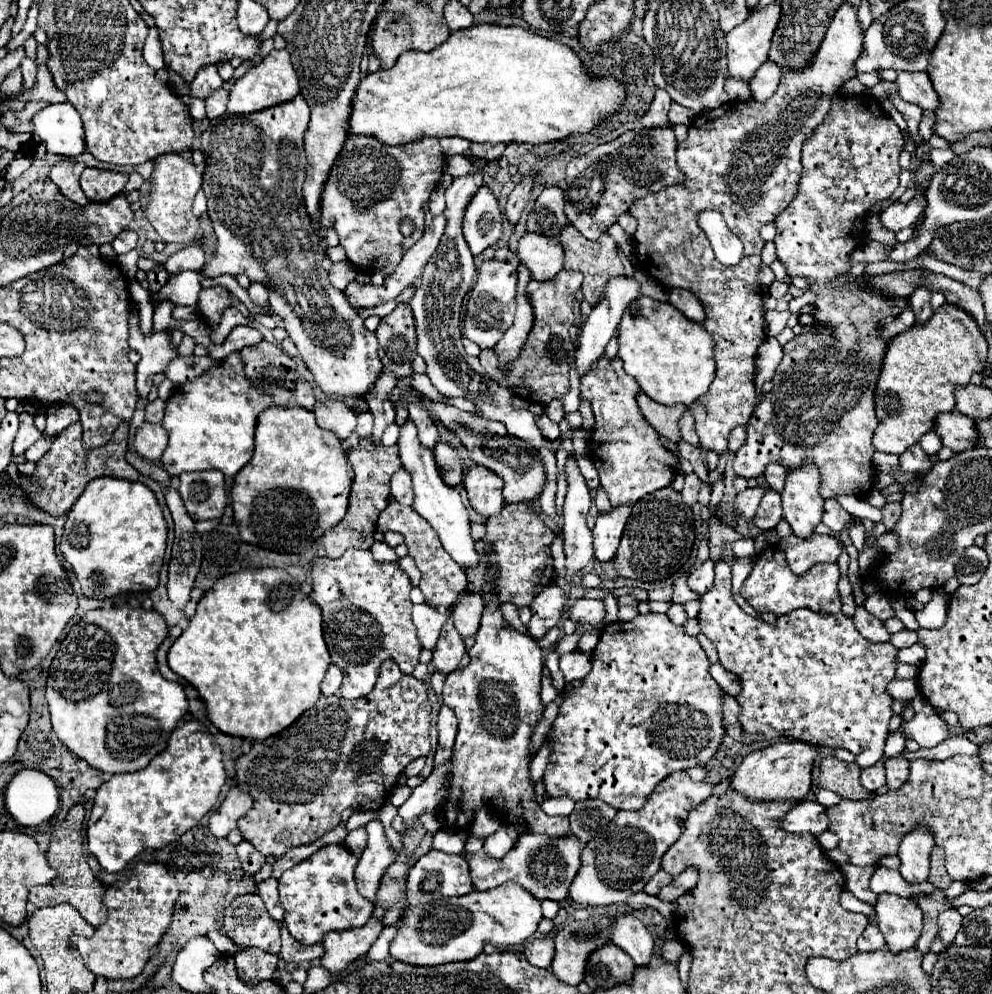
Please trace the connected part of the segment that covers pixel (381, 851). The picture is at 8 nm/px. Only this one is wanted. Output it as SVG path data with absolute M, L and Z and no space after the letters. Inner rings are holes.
M380 820L368 822L366 832L368 832L368 846L358 860L358 870L354 876L356 876L358 892L374 904L382 876L388 870L388 866L396 860L398 852L392 850Z

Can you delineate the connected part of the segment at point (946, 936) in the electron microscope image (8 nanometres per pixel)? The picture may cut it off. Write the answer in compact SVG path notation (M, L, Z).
M948 908L938 916L938 928L940 928L940 938L944 942L944 946L950 946L954 936L958 934L962 924L962 916L958 914L956 908Z

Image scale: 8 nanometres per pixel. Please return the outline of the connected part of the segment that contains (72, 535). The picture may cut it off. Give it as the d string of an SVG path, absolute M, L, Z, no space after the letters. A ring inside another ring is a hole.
M102 476L92 480L64 524L60 552L70 562L82 592L102 600L124 592L148 592L158 586L158 572L166 552L168 524L154 492L128 480Z

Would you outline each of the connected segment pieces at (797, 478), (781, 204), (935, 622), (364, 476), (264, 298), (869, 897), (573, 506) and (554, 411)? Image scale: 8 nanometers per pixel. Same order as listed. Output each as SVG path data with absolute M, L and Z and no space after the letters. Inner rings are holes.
M806 460L802 466L790 468L780 496L784 518L792 526L794 534L800 538L812 536L816 524L822 520L824 504L824 498L820 496L820 472L814 462Z
M844 2L836 16L832 18L826 38L814 56L814 66L810 70L802 70L802 74L782 74L776 94L766 102L744 100L744 102L726 102L716 110L702 112L690 126L688 138L678 144L678 168L684 174L684 180L676 186L666 186L656 194L648 194L636 200L630 206L630 214L638 220L638 230L634 234L634 248L638 256L638 264L662 286L666 288L686 288L690 290L704 307L706 318L704 328L712 334L714 342L714 360L716 360L716 376L708 388L708 392L690 406L696 426L700 448L714 450L718 454L728 450L728 436L736 426L744 426L758 402L754 392L754 362L756 350L766 340L766 316L762 312L762 290L756 280L756 274L762 266L760 254L764 248L764 240L760 238L760 228L772 222L778 212L786 208L786 204L794 198L798 180L800 180L800 150L802 142L810 136L810 130L822 122L826 110L830 108L830 98L836 90L850 78L856 76L854 62L862 52L862 26L858 20L858 8L850 2ZM716 208L722 212L728 228L742 240L744 258L736 266L724 266L716 260L714 250L708 242L708 236L698 226L700 212Z
M936 590L932 592L932 600L914 614L922 628L940 628L944 626L946 612L948 612L948 594L944 590Z
M370 438L360 440L360 448L348 450L348 460L352 462L352 470L354 470L354 484L352 484L352 490L350 490L348 512L338 526L334 526L330 532L326 532L322 536L326 556L330 556L330 558L342 556L344 550L348 550L348 548L368 550L372 546L372 542L374 542L372 534L376 530L378 514L382 512L382 508L388 506L390 476L402 466L398 446L390 446L390 448L378 446L378 450L374 450L374 444L370 442Z
M252 282L250 288L248 288L248 294L250 294L250 300L252 300L256 306L264 308L266 314L272 314L272 310L270 310L270 302L268 302L268 290L266 290L262 284Z
M842 864L840 866L844 878L846 878L846 888L862 902L868 902L868 904L874 904L874 898L876 894L868 888L868 880L872 876L872 872L876 870L874 866L870 870L862 870L860 866L850 866L850 864Z
M576 456L566 458L564 472L568 482L568 492L564 498L564 552L568 578L572 578L594 558L592 532L586 526L586 514L592 498L590 488L576 464Z
M552 400L548 406L546 406L546 414L552 422L560 422L564 418L564 408L562 408L562 400Z

